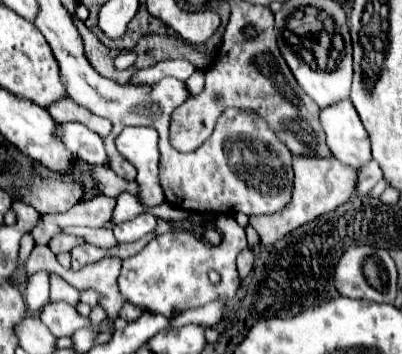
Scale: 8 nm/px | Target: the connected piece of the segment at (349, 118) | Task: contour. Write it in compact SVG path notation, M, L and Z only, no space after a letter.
M346 99L338 105L322 109L320 121L326 133L328 147L344 165L360 171L360 165L366 165L372 159L368 133L356 109L352 107L352 101Z

